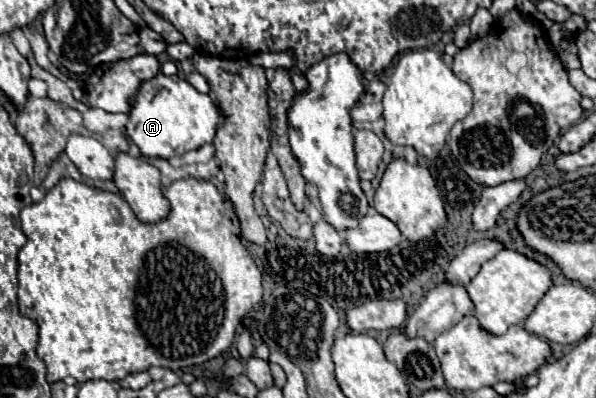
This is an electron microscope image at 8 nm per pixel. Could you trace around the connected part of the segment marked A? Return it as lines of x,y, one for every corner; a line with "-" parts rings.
158,73
154,79
142,83
136,103
130,111
126,135
140,147
144,157
172,159
192,149
200,149
214,141
218,127
226,121
222,109
210,99
210,95
196,91
186,79
176,75

